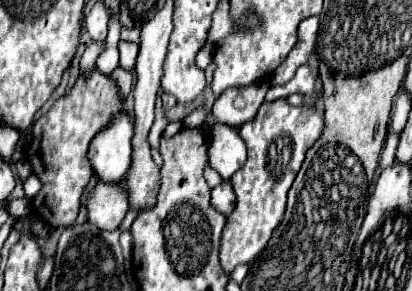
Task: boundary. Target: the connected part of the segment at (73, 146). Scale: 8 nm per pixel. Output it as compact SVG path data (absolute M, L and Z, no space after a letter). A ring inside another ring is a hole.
M93 67L89 73L81 73L73 89L57 99L55 105L33 123L29 131L31 139L25 147L25 157L41 181L41 191L31 199L31 205L35 215L53 229L71 227L75 223L81 197L91 179L91 165L87 163L89 143L109 125L115 115L125 111L123 101L125 99L121 97L113 77Z

